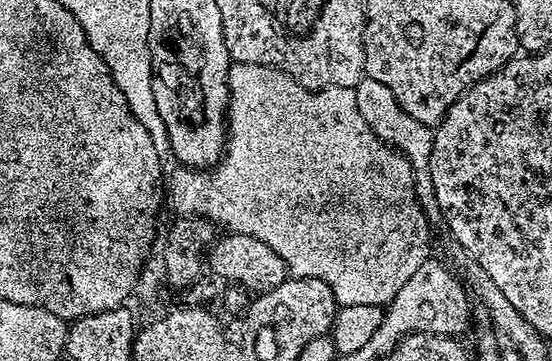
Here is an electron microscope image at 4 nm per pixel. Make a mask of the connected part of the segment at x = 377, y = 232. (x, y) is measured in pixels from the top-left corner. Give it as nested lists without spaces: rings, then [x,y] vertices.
[[[232,63],[228,68],[228,138],[224,148],[224,158],[211,169],[193,169],[183,165],[166,179],[166,203],[173,207],[180,217],[193,219],[209,219],[219,228],[227,229],[237,235],[258,237],[258,241],[266,241],[278,257],[282,257],[293,278],[322,280],[334,293],[339,306],[379,305],[385,306],[409,281],[410,276],[431,256],[429,224],[416,193],[417,175],[405,155],[380,140],[370,125],[359,113],[355,90],[351,87],[331,87],[325,91],[307,91],[298,81],[294,81],[286,73],[273,67],[262,65],[246,65]]]

